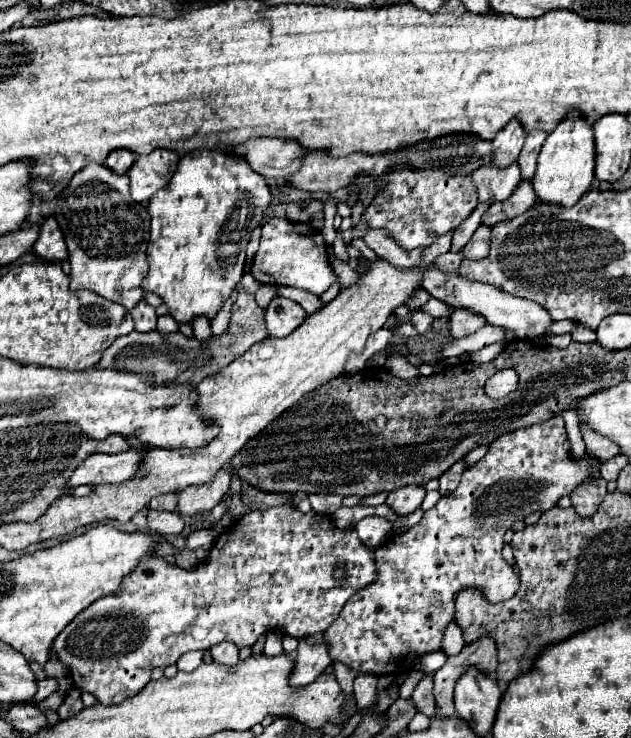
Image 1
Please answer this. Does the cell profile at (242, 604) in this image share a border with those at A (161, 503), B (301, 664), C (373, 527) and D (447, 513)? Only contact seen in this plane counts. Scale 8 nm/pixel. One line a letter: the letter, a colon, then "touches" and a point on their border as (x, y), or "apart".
A: apart
B: touches (310, 635)
C: touches (360, 540)
D: touches (355, 592)

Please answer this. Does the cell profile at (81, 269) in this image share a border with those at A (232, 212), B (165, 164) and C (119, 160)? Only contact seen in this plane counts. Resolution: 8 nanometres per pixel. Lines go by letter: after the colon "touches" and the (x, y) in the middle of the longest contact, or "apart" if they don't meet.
A: touches (146, 248)
B: touches (131, 194)
C: touches (113, 170)

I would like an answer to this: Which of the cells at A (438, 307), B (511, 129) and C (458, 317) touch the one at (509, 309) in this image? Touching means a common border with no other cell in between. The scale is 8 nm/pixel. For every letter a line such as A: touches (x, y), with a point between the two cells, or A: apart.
A: touches (443, 301)
B: apart
C: touches (473, 310)

